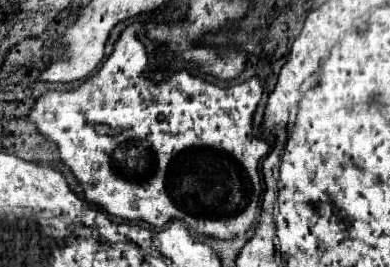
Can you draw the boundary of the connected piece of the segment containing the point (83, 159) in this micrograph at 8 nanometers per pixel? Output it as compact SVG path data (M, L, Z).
M140 23L124 29L112 55L102 63L98 73L94 73L78 89L46 91L40 99L36 99L28 119L44 137L58 143L60 159L80 181L88 199L87 205L99 211L102 205L104 209L101 213L130 219L135 221L133 224L143 221L152 225L150 230L156 232L172 221L186 223L192 237L206 245L210 245L208 241L212 239L244 235L254 223L256 203L262 197L258 161L270 149L264 139L256 139L252 135L252 115L262 97L260 79L252 77L250 81L224 91L204 81L200 75L194 77L188 71L180 71L168 81L152 83L144 77L150 55L138 41L138 31L142 31Z

